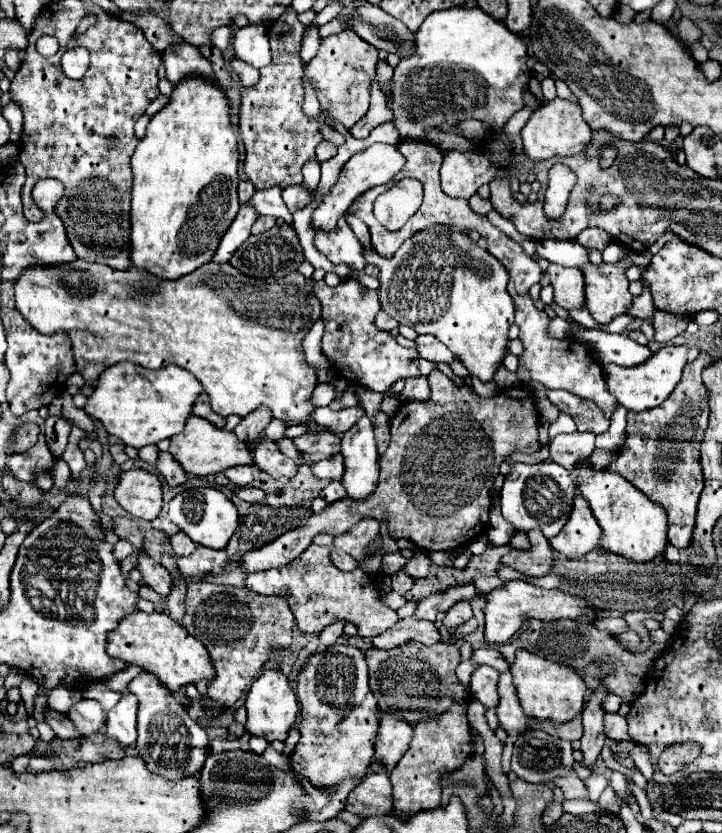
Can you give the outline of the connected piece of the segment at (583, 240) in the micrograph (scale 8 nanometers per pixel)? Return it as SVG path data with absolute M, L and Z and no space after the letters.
M588 228L580 232L576 240L586 248L596 248L596 250L604 250L608 244L612 244L612 236L608 236L608 232L604 232L602 228Z

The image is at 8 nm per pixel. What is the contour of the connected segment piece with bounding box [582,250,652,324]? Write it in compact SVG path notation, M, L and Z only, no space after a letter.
M647 250L645 252L632 252L630 256L618 260L616 264L584 264L582 272L584 272L584 280L586 280L586 306L590 308L590 314L594 316L594 320L598 324L608 324L612 318L620 316L626 312L626 308L632 304L632 294L628 292L628 278L626 278L626 268L630 266L639 266L646 268L649 266L652 254Z

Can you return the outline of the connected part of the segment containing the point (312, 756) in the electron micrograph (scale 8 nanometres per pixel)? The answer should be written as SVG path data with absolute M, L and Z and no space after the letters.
M336 644L308 658L308 666L298 674L296 694L300 702L300 740L290 756L292 770L306 778L314 788L326 790L342 780L362 780L368 774L368 764L374 760L374 740L378 732L378 704L368 686L368 666L364 654L354 646Z

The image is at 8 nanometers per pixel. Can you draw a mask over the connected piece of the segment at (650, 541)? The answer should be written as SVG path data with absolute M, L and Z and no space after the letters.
M586 462L576 466L578 474L578 490L588 500L594 518L598 520L602 528L600 548L620 554L626 560L632 562L652 562L658 556L664 556L664 550L668 546L666 538L666 512L652 500L648 500L640 490L636 490L626 478L606 472L606 470L594 470Z

